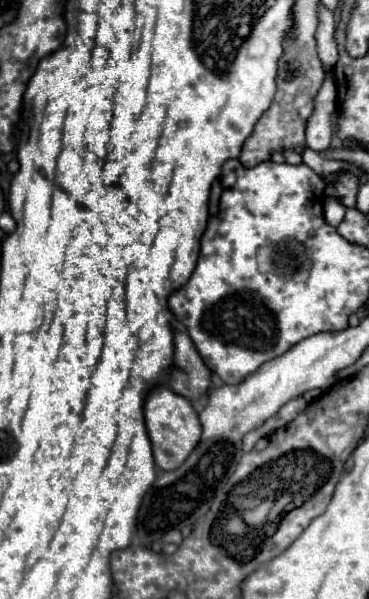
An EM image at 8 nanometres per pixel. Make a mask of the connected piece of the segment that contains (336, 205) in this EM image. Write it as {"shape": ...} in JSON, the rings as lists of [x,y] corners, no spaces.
{"shape":[[[327,196],[324,201],[325,221],[331,226],[337,227],[345,216],[345,206],[341,202],[341,198],[337,196]]]}

